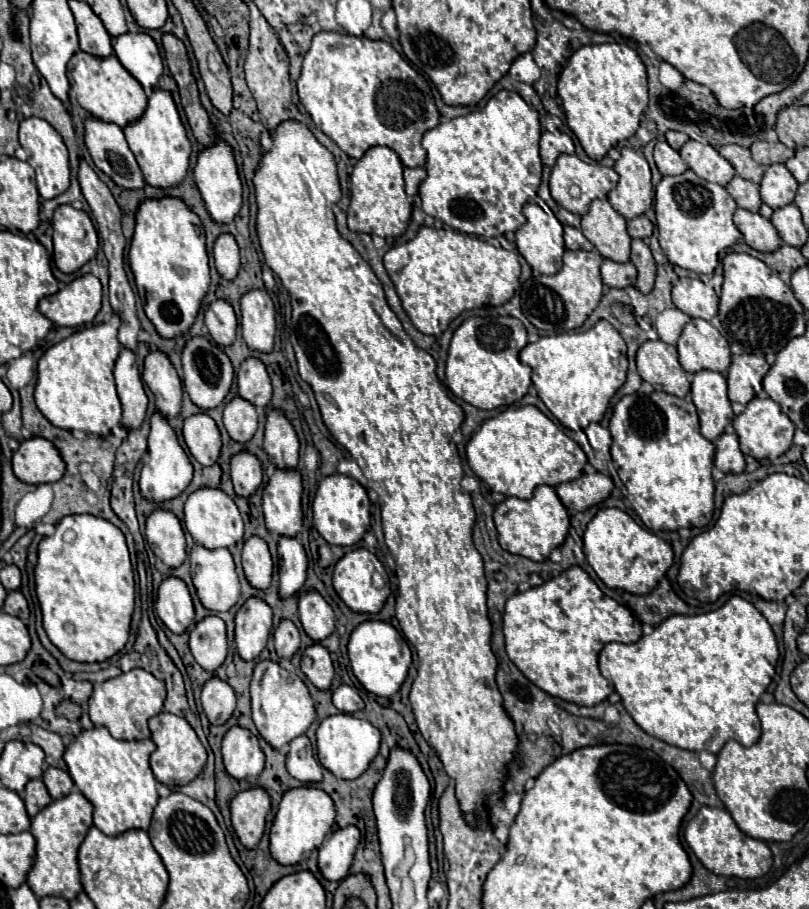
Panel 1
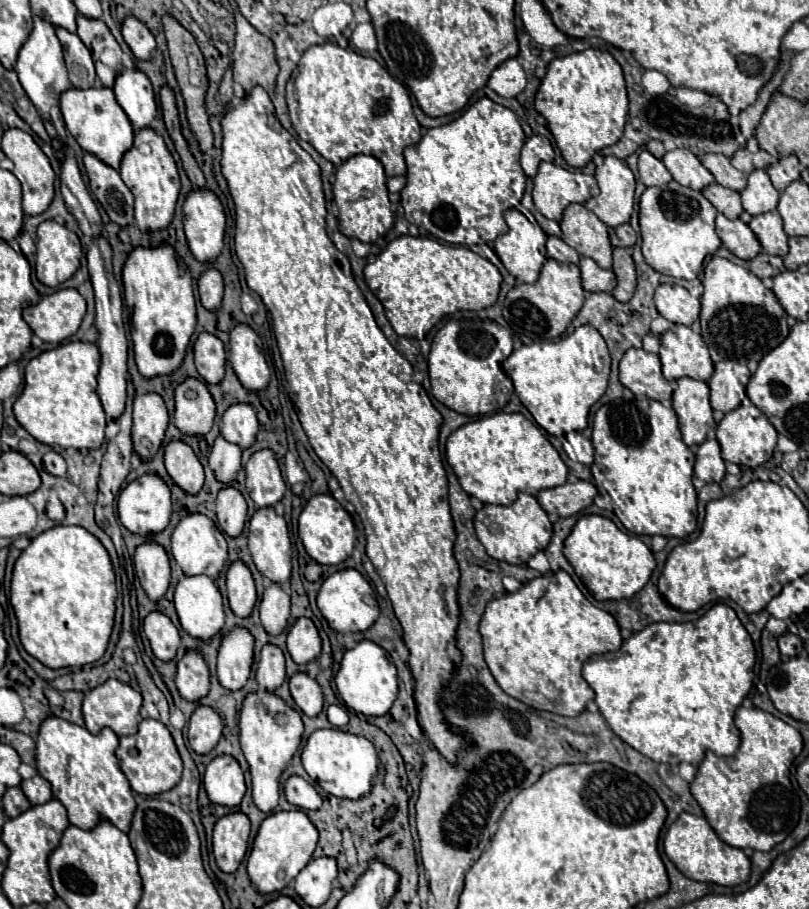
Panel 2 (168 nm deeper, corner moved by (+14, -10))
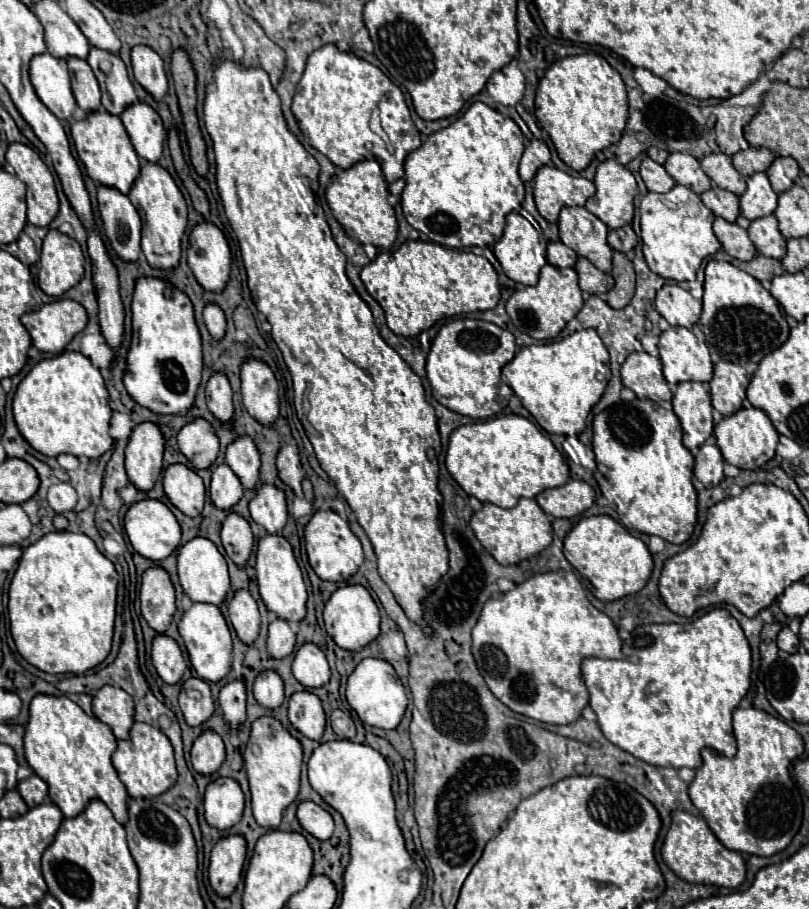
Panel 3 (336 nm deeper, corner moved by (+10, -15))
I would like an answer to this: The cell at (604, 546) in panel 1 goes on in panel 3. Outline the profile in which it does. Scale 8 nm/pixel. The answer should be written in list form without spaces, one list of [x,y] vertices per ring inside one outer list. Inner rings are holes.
[[[608,515],[580,519],[564,539],[564,557],[584,579],[594,585],[594,597],[600,601],[616,601],[638,593],[654,569],[652,555],[644,541],[634,537],[626,527]]]

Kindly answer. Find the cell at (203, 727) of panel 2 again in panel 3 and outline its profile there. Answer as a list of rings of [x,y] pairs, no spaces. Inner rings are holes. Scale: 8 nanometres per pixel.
[[[212,729],[202,731],[192,745],[190,757],[192,757],[192,767],[198,773],[202,773],[202,775],[216,773],[218,767],[224,761],[224,741],[222,741],[222,737]]]

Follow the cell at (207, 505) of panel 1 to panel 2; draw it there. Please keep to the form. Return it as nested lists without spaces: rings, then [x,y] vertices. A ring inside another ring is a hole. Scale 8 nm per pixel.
[[[190,514],[180,520],[180,524],[174,528],[172,534],[172,556],[180,570],[186,576],[198,576],[206,574],[212,580],[218,578],[218,574],[224,568],[224,562],[228,560],[228,550],[226,550],[226,540],[224,534],[218,530],[218,526],[204,514]]]

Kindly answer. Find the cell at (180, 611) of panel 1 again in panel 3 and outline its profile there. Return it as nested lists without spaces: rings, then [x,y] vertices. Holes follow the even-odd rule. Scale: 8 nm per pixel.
[[[156,635],[152,641],[152,663],[166,683],[178,683],[186,669],[180,645],[168,635]]]

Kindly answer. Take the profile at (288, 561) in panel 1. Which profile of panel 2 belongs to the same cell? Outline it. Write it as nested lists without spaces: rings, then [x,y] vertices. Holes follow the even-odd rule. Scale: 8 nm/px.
[[[270,584],[260,602],[260,620],[268,634],[278,636],[290,618],[290,596],[284,586]]]

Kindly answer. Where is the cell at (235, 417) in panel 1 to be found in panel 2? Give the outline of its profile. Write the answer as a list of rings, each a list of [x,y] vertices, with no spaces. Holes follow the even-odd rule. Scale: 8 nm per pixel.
[[[222,436],[216,438],[208,462],[210,462],[210,468],[214,470],[214,476],[218,482],[230,484],[236,478],[238,470],[242,468],[240,454],[242,454],[242,450],[238,450],[238,446],[230,446],[230,442],[226,442]]]

